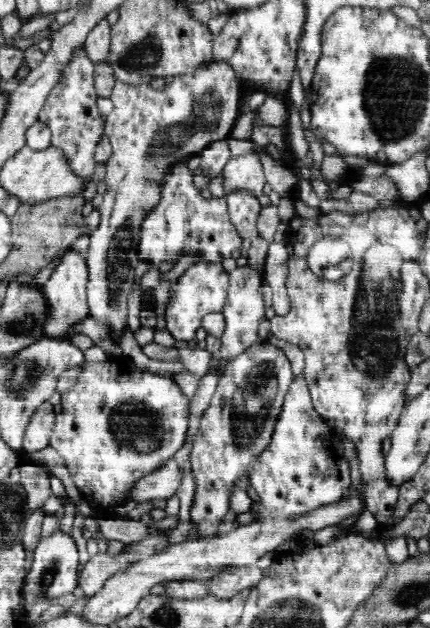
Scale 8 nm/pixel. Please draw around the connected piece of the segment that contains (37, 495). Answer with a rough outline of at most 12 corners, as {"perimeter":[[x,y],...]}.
{"perimeter":[[22,460],[18,466],[32,510],[52,497],[51,472]]}

